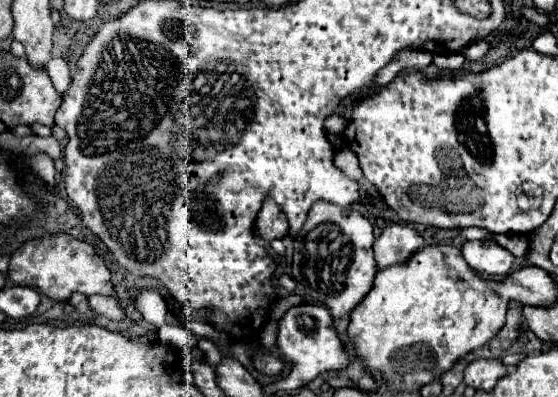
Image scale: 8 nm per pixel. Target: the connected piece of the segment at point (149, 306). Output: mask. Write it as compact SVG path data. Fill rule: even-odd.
M142 290L138 292L138 296L134 298L134 306L136 310L142 314L142 318L154 326L162 326L164 324L164 316L168 312L164 298L160 296L160 292L156 290Z

